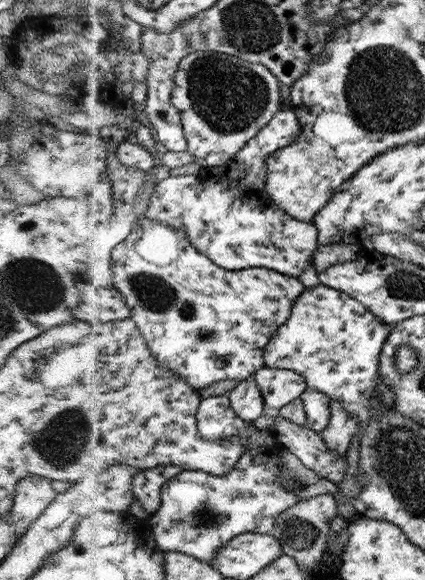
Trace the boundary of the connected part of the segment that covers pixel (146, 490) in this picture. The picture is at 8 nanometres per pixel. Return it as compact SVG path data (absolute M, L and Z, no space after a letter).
M167 466L147 470L136 476L134 494L149 510L149 514L155 516L164 506L163 492L168 482L188 471L189 469L185 466Z

